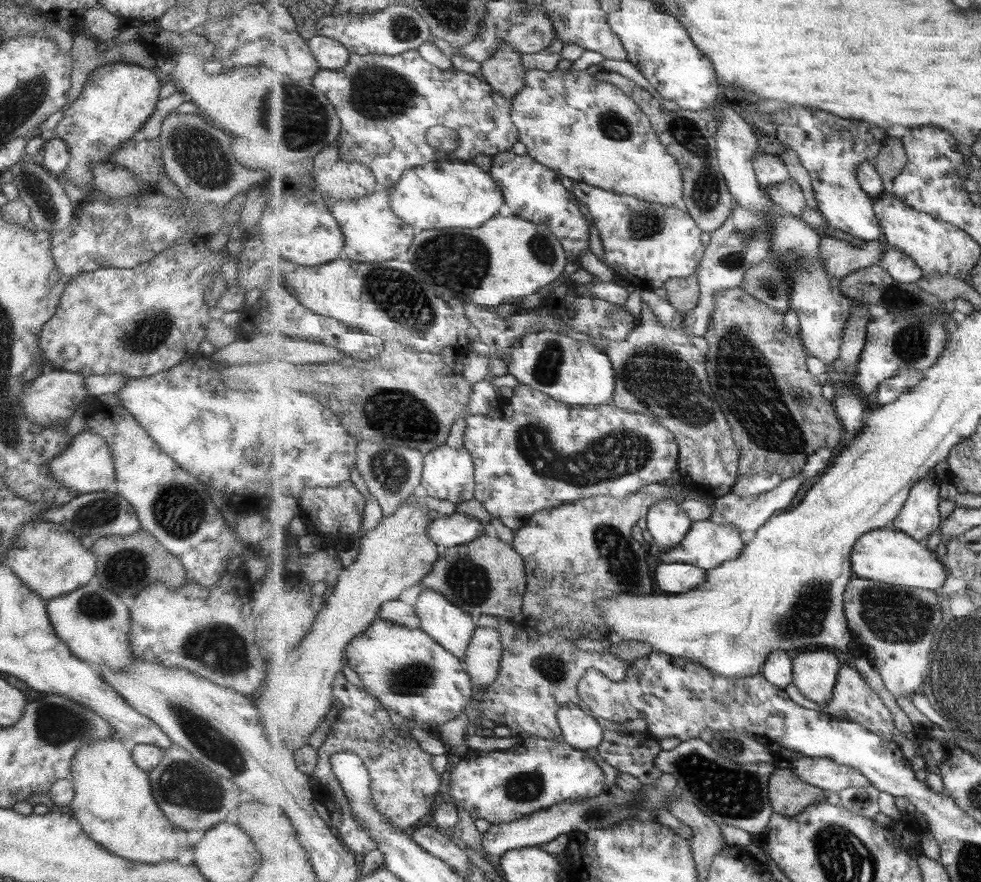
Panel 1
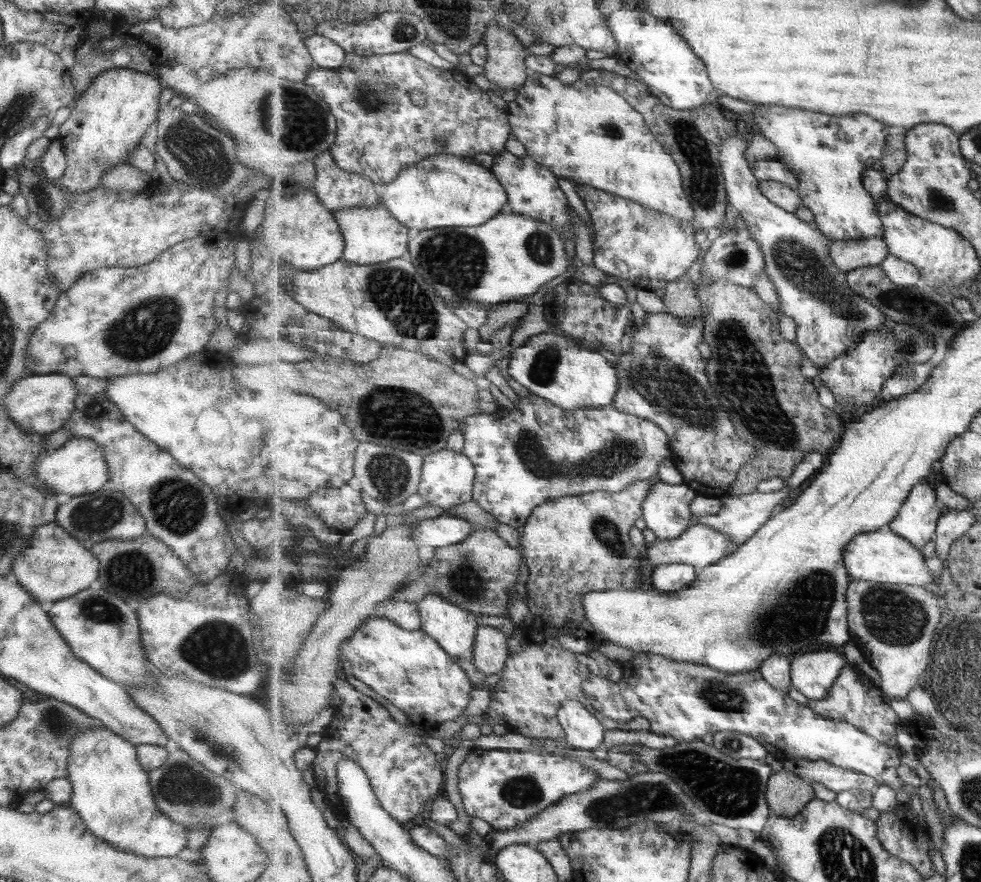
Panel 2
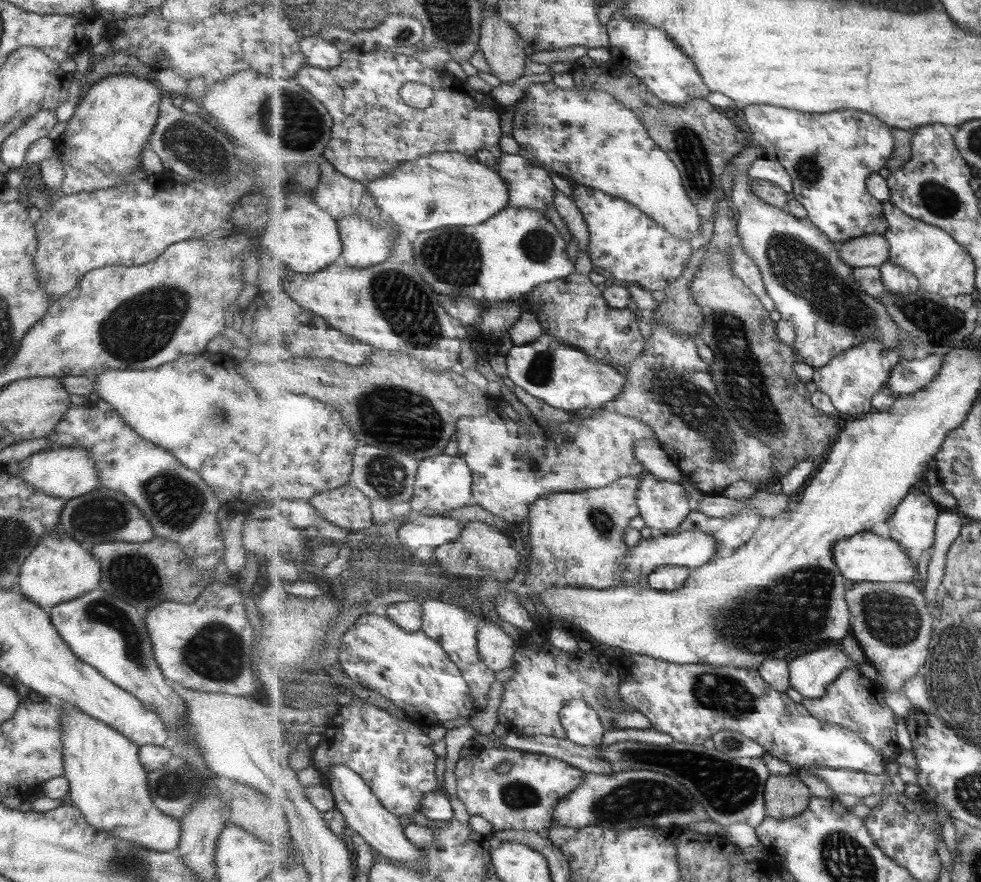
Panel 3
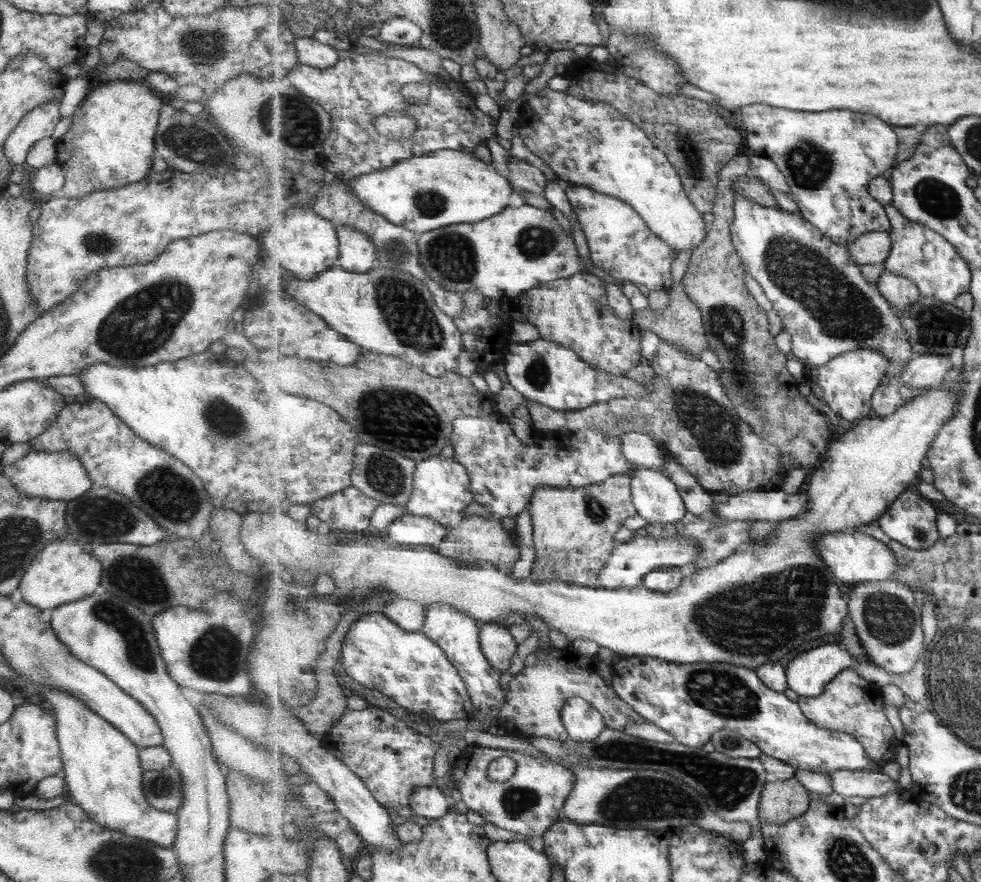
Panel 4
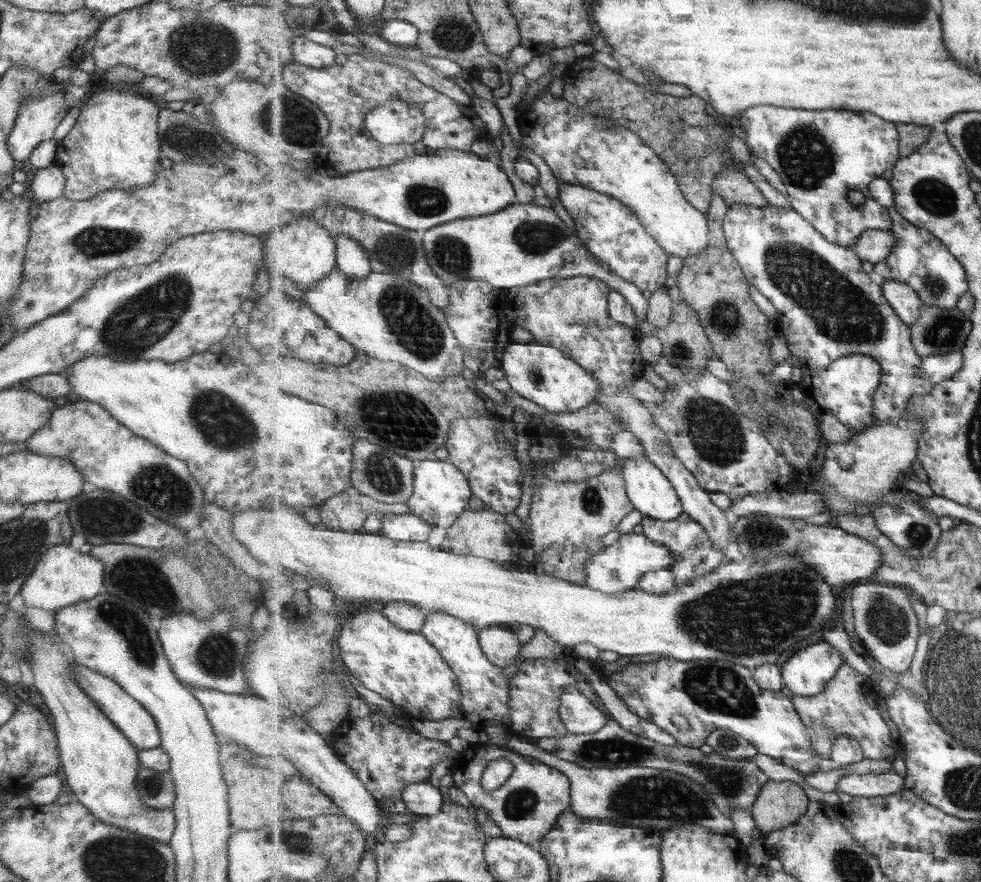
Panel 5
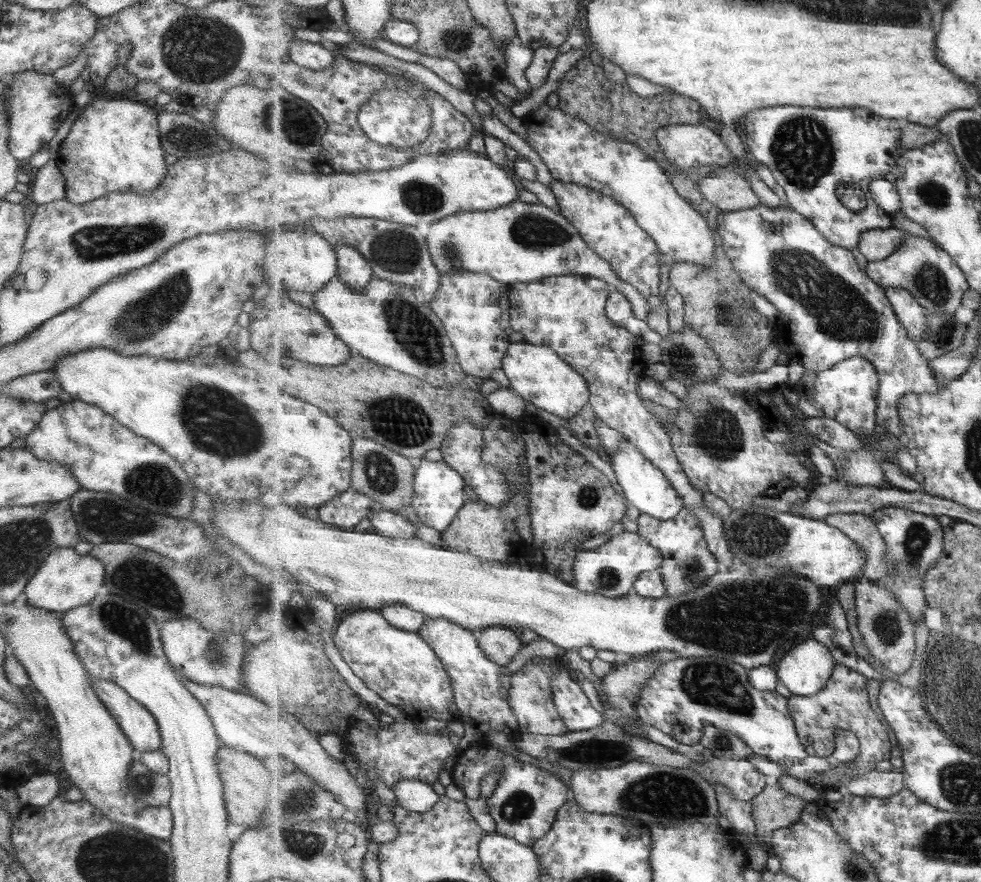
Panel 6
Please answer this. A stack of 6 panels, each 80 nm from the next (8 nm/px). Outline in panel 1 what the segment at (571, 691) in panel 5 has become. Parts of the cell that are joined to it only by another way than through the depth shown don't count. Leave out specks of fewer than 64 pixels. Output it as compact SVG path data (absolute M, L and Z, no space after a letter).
M569 703L558 710L563 740L573 748L595 751L604 741L605 728L589 710Z

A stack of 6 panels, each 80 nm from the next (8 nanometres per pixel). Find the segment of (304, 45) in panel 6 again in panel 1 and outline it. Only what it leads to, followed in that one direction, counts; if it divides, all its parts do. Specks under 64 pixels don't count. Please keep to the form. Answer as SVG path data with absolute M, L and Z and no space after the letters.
M315 35L308 39L308 45L322 69L341 70L348 65L352 52L337 39Z

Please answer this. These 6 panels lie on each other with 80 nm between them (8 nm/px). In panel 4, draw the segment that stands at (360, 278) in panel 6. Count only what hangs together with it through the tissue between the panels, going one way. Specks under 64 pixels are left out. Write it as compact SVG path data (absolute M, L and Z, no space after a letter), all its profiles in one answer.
M339 226L340 257L338 264L347 271L365 274L377 267L377 247L354 226Z

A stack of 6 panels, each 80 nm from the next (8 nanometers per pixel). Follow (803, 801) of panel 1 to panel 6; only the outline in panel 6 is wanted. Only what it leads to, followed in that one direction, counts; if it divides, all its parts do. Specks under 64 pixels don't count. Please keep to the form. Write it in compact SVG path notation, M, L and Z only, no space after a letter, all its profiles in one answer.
M771 781L752 802L753 816L759 828L757 836L767 842L781 828L788 828L800 821L811 804L787 794L781 786Z

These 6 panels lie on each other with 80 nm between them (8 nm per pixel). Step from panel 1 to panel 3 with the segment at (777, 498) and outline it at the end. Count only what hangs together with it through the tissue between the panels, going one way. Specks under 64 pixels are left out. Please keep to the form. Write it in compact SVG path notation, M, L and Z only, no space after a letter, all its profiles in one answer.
M746 508L731 518L713 518L703 512L693 510L672 534L681 534L687 530L706 532L718 540L717 553L721 554L723 547L725 550L735 551L746 545L757 532L761 518L760 512L754 508Z

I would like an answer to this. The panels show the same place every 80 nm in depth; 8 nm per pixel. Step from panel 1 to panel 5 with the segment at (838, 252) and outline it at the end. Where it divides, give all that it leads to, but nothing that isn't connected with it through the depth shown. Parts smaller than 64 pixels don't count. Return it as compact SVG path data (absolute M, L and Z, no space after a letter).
M866 230L853 247L861 260L877 264L889 258L895 247L896 238L890 230Z

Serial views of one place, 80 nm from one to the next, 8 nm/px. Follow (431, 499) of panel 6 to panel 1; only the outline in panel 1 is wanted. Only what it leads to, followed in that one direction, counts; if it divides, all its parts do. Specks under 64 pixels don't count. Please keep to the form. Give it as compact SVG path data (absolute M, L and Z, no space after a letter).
M445 444L424 456L424 473L421 487L424 494L460 503L476 498L476 463L467 448L455 449Z

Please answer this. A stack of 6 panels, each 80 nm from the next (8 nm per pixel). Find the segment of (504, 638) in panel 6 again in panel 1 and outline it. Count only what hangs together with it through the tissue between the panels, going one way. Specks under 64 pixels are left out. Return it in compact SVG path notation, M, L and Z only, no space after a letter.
M478 627L466 654L466 670L477 688L497 680L503 658L500 632L491 627Z

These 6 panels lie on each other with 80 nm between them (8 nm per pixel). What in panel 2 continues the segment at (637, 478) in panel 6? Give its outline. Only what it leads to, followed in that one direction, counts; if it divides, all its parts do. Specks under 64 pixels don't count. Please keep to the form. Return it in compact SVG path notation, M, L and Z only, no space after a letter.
M657 479L643 506L647 528L663 540L680 537L692 525L692 502L697 495L688 484Z

